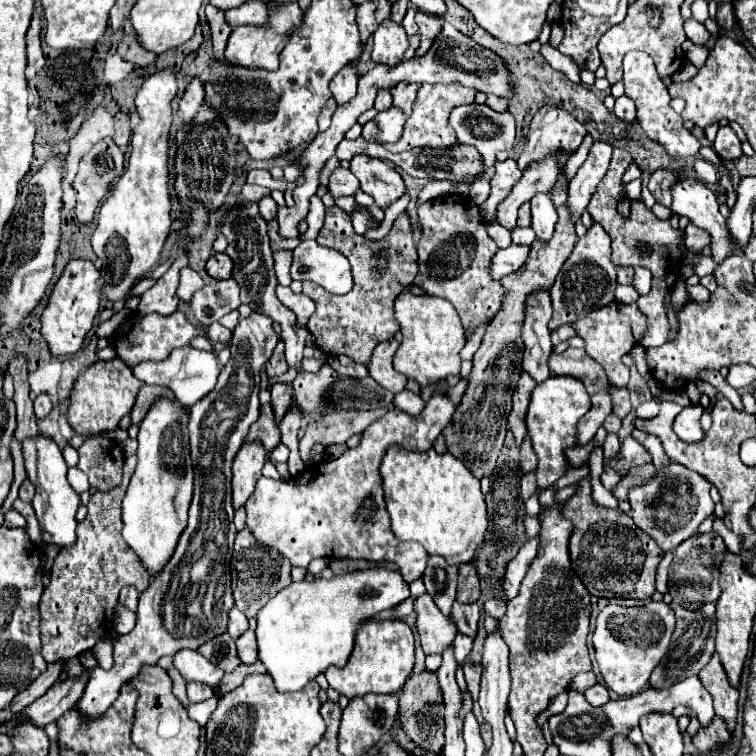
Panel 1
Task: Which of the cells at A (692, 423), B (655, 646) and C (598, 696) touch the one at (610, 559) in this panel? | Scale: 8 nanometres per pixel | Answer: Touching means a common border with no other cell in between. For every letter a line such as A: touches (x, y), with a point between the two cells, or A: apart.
A: apart
B: touches (631, 597)
C: apart

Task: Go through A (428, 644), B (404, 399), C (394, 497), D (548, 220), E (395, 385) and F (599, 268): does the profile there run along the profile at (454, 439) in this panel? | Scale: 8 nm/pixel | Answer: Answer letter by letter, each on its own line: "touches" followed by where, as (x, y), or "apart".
A: apart
B: apart
C: touches (463, 464)
D: touches (553, 230)
E: apart
F: touches (562, 265)

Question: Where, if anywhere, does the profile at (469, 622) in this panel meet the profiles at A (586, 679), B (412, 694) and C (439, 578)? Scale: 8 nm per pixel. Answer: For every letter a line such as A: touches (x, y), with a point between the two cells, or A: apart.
A: apart
B: apart
C: touches (451, 608)

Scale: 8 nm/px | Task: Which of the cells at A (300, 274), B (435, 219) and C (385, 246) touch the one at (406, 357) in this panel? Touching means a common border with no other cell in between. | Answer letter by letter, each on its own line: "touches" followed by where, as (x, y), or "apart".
A: apart
B: touches (454, 308)
C: touches (394, 310)

